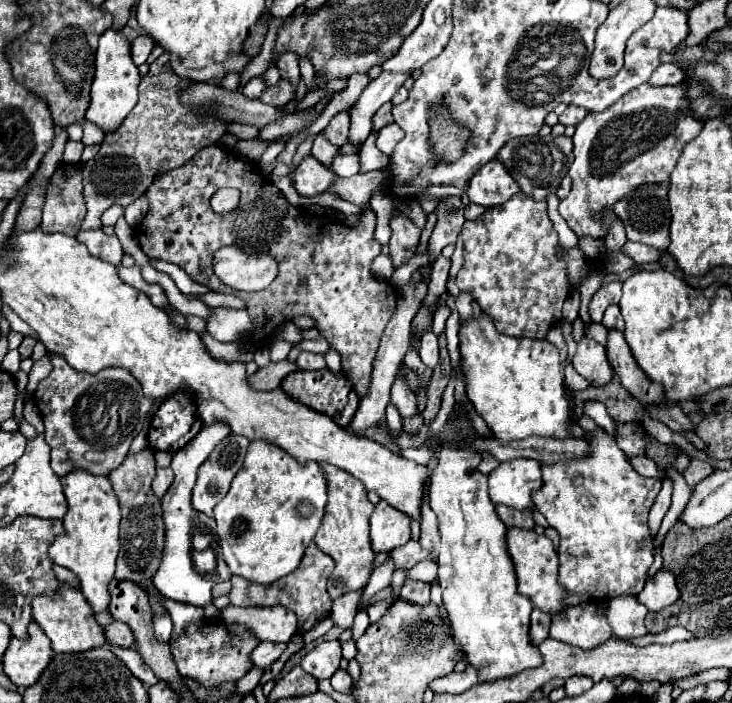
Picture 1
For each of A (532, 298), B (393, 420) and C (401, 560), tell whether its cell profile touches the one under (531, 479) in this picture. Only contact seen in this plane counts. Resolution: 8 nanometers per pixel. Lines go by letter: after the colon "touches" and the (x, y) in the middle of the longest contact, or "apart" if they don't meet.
A: apart
B: apart
C: apart

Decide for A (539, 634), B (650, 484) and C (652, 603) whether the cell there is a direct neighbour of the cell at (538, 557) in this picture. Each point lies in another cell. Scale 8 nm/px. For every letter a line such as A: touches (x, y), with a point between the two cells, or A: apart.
A: touches (544, 610)
B: touches (557, 579)
C: apart

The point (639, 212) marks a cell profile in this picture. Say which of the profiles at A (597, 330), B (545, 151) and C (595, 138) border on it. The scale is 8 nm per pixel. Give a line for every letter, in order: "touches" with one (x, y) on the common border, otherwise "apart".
A: apart
B: apart
C: touches (632, 190)

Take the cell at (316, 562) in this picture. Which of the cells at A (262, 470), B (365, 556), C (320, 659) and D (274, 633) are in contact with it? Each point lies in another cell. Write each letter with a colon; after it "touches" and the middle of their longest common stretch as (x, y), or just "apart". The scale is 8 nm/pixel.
A: touches (279, 578)
B: touches (333, 568)
C: apart
D: touches (271, 606)

